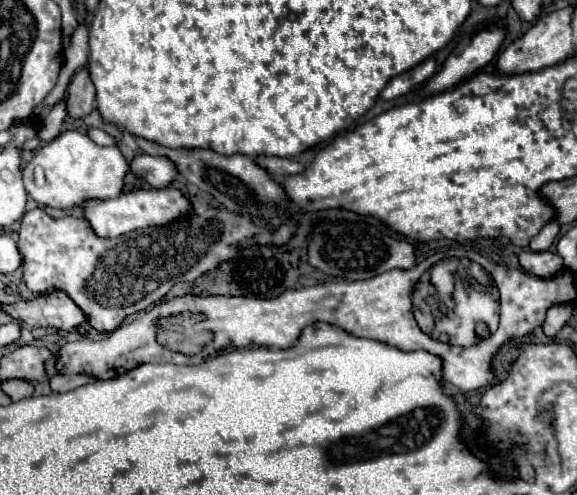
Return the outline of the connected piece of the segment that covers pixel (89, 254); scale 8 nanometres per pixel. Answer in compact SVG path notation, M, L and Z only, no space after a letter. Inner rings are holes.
M194 195L188 197L194 207L194 217L182 217L176 219L174 223L166 227L148 227L148 229L138 229L132 233L126 233L124 237L116 239L106 239L98 237L90 225L86 225L86 219L80 217L62 217L62 219L50 219L42 209L32 209L22 217L22 227L18 231L18 249L24 257L26 269L24 269L24 281L28 289L36 293L48 293L52 289L62 289L70 295L70 299L86 313L88 323L100 331L100 333L110 333L118 329L118 325L132 313L144 311L150 305L154 305L158 299L162 299L170 287L178 281L194 281L198 279L204 271L214 269L220 261L232 259L236 255L236 249L250 239L254 243L266 245L282 245L292 237L294 223L282 225L276 231L264 229L256 225L250 217L246 215L236 215L226 211L224 207L210 207L208 197L204 195Z

